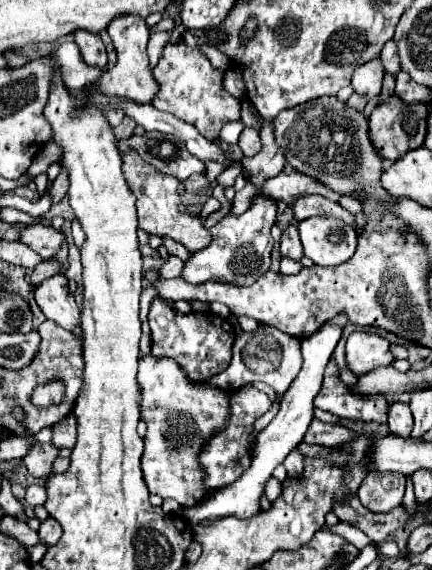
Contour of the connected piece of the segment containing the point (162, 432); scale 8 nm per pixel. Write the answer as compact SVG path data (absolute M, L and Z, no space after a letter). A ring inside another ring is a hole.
M152 353L138 359L138 385L140 419L148 427L142 453L142 473L148 491L164 499L176 499L182 507L194 507L208 493L206 471L198 459L208 439L226 429L230 395L220 387L210 387L210 383L192 381L174 359Z

